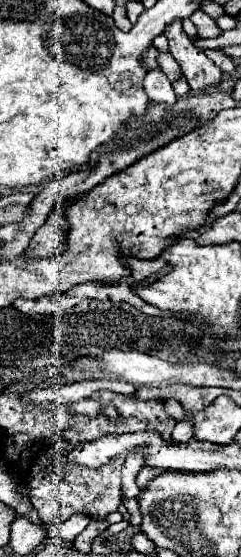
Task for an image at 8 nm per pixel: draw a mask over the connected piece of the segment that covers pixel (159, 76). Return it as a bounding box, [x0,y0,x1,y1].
[143,69,177,107]

